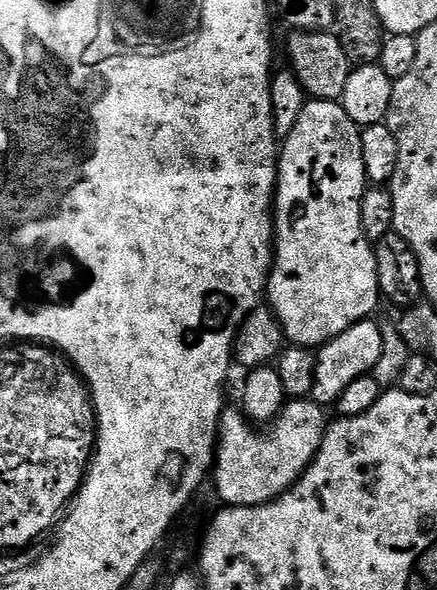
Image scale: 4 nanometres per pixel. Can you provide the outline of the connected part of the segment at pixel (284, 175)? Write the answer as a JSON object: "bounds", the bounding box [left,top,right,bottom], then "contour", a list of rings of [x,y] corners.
{"bounds":[267,98,382,349],"contour":[[[310,98],[305,104],[303,113],[299,113],[299,121],[295,121],[295,129],[283,140],[277,156],[277,190],[273,197],[273,269],[269,273],[267,284],[267,303],[271,308],[284,338],[292,346],[319,349],[323,344],[330,343],[339,333],[351,329],[351,325],[362,323],[370,318],[377,307],[377,299],[382,298],[379,281],[376,279],[376,253],[374,244],[364,237],[361,224],[361,199],[367,190],[365,166],[363,165],[363,145],[361,144],[361,128],[341,108],[340,102],[332,99]]]}

